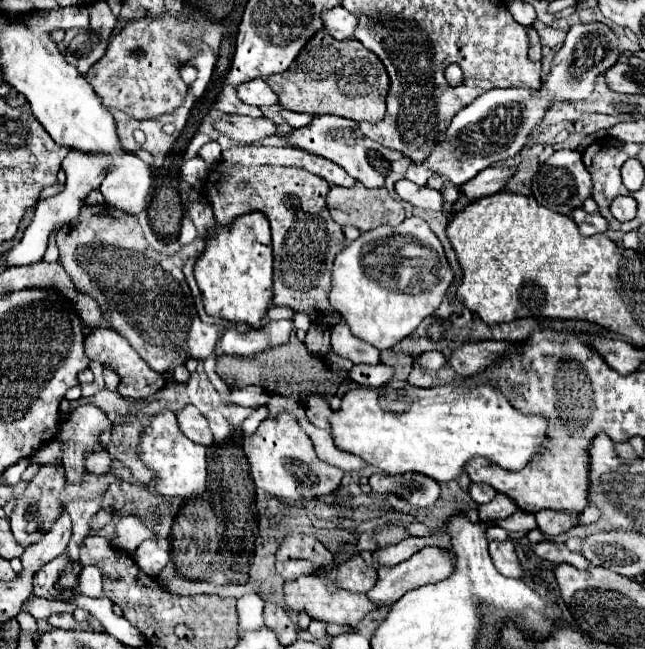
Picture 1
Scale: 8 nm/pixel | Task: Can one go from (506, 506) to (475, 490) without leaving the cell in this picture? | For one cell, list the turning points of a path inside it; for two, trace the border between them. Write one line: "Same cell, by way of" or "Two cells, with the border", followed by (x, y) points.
Two cells, with the border (478, 505), (490, 503), (498, 495), (498, 493)

